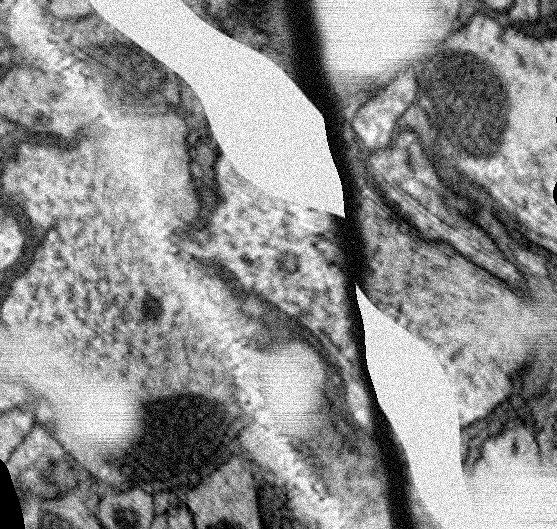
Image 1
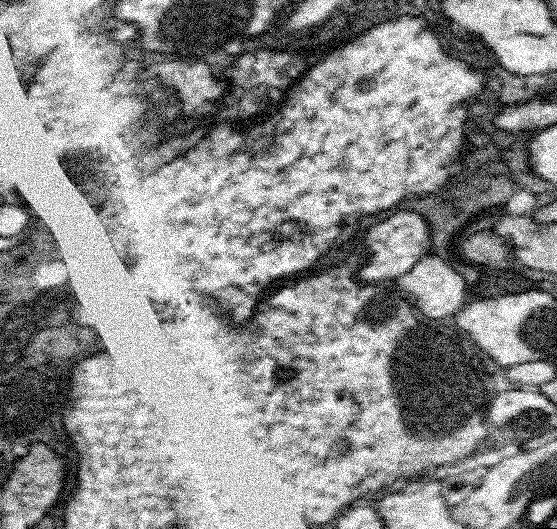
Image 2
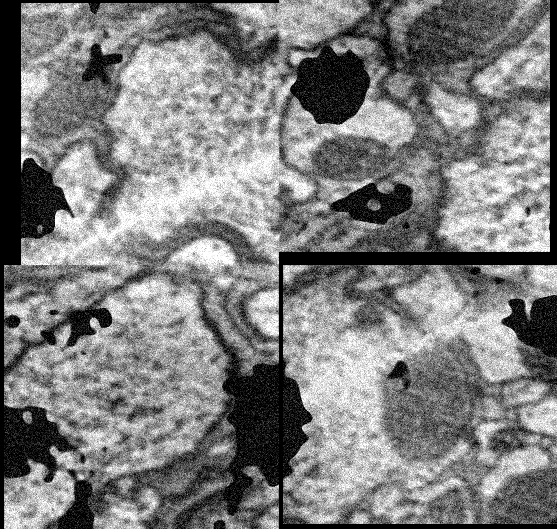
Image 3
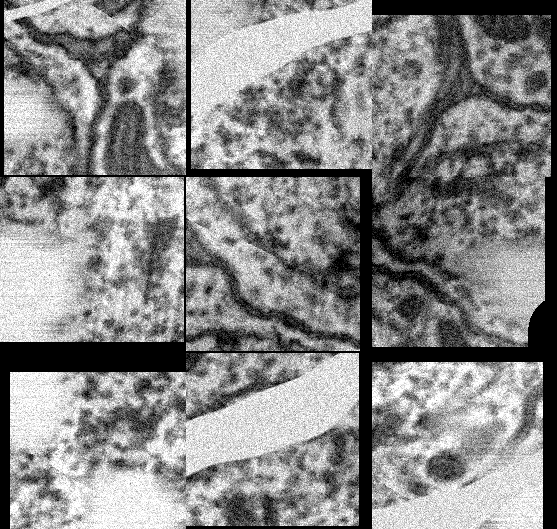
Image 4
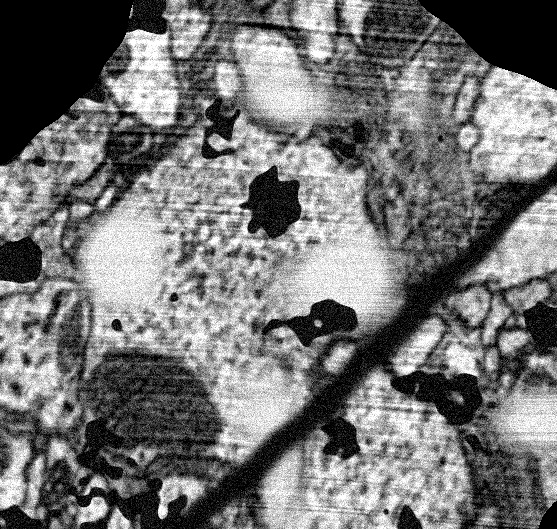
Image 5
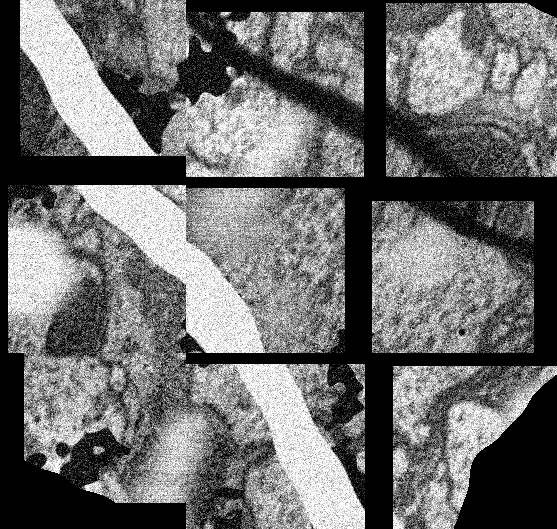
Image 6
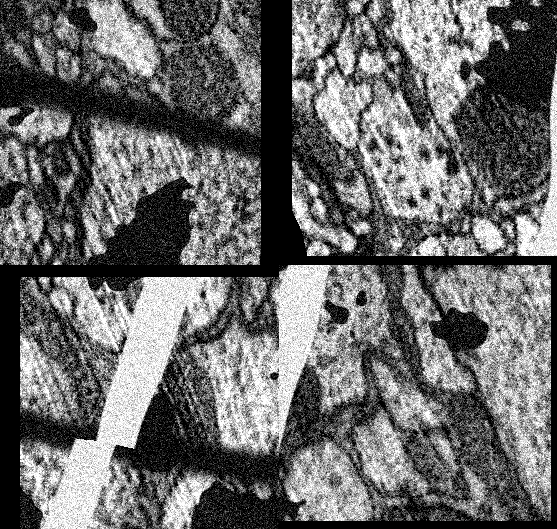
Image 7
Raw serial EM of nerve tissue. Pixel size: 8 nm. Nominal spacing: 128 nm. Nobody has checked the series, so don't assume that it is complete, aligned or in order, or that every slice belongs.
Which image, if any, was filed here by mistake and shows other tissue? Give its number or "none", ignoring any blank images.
4

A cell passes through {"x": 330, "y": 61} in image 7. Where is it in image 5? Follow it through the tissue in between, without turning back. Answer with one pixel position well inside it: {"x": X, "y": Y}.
{"x": 51, "y": 262}

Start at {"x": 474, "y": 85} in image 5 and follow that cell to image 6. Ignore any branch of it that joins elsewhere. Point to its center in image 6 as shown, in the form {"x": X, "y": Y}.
{"x": 132, "y": 403}

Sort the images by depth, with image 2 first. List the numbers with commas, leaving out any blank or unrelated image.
2, 1, 3, 6, 5, 7

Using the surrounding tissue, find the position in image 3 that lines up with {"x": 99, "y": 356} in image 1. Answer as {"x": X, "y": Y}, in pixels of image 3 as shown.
{"x": 326, "y": 443}

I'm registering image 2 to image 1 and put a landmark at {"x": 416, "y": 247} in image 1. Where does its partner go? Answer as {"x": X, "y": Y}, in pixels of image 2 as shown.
{"x": 337, "y": 72}

